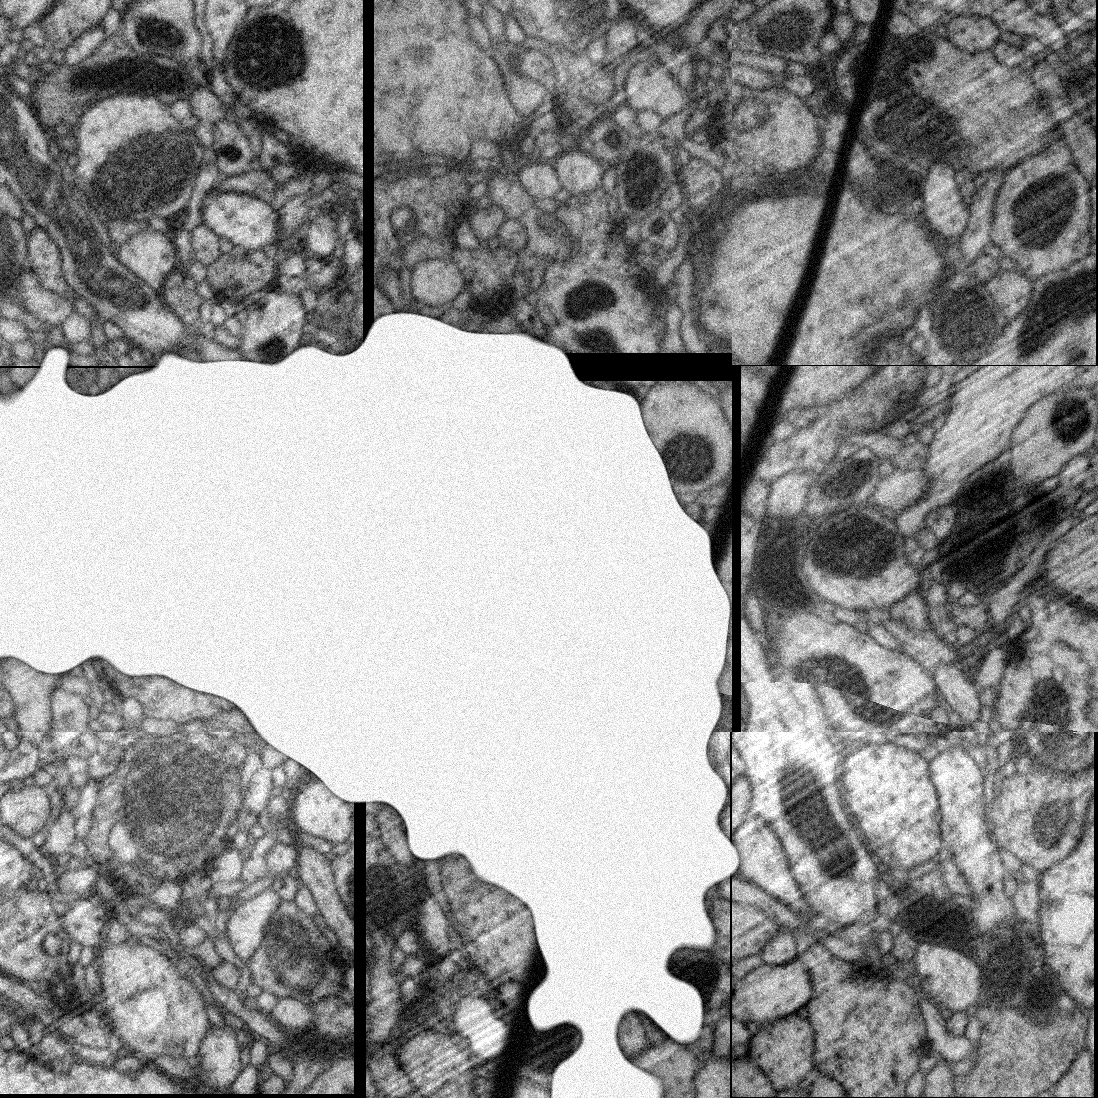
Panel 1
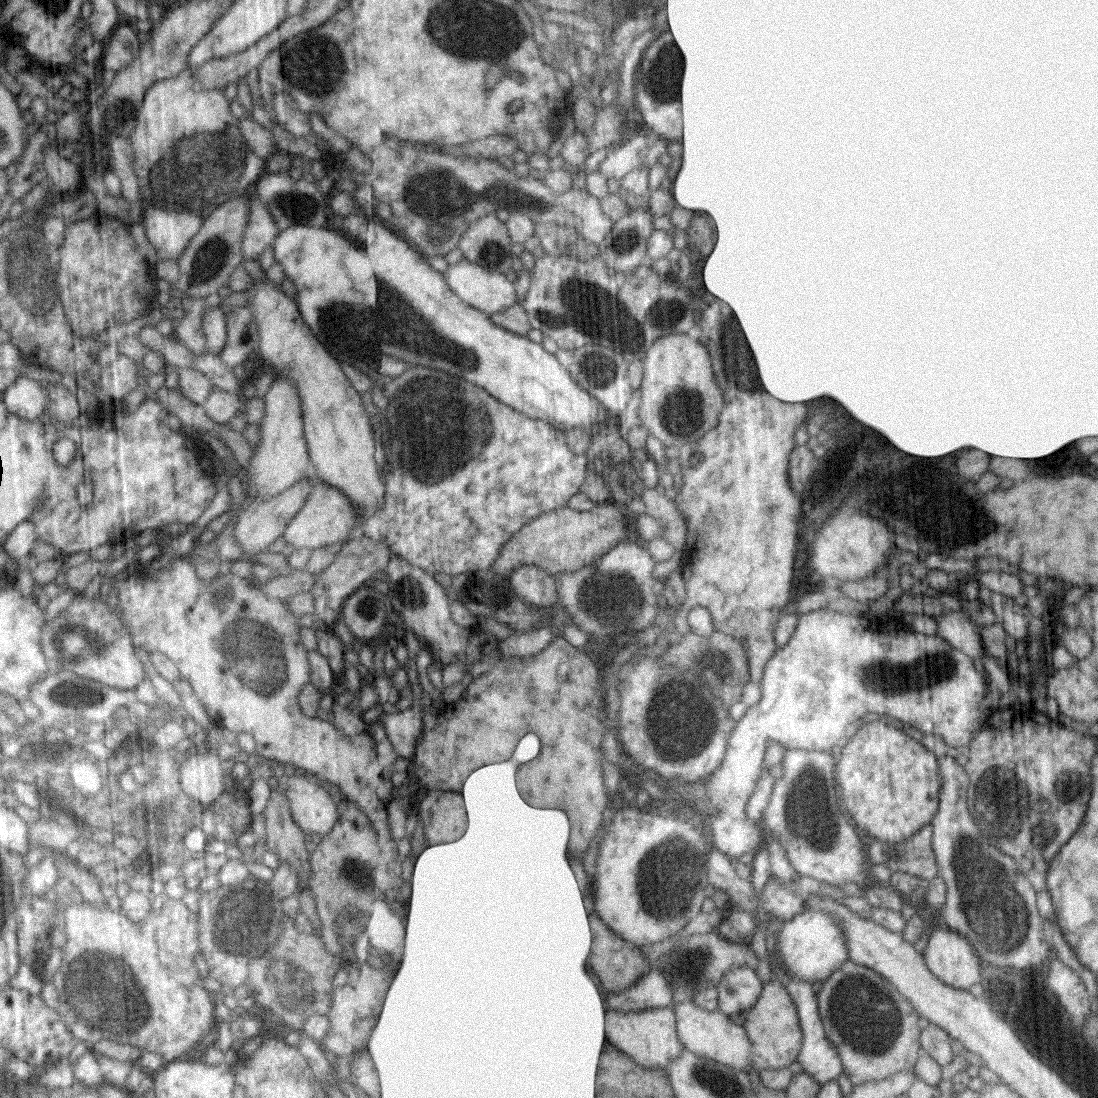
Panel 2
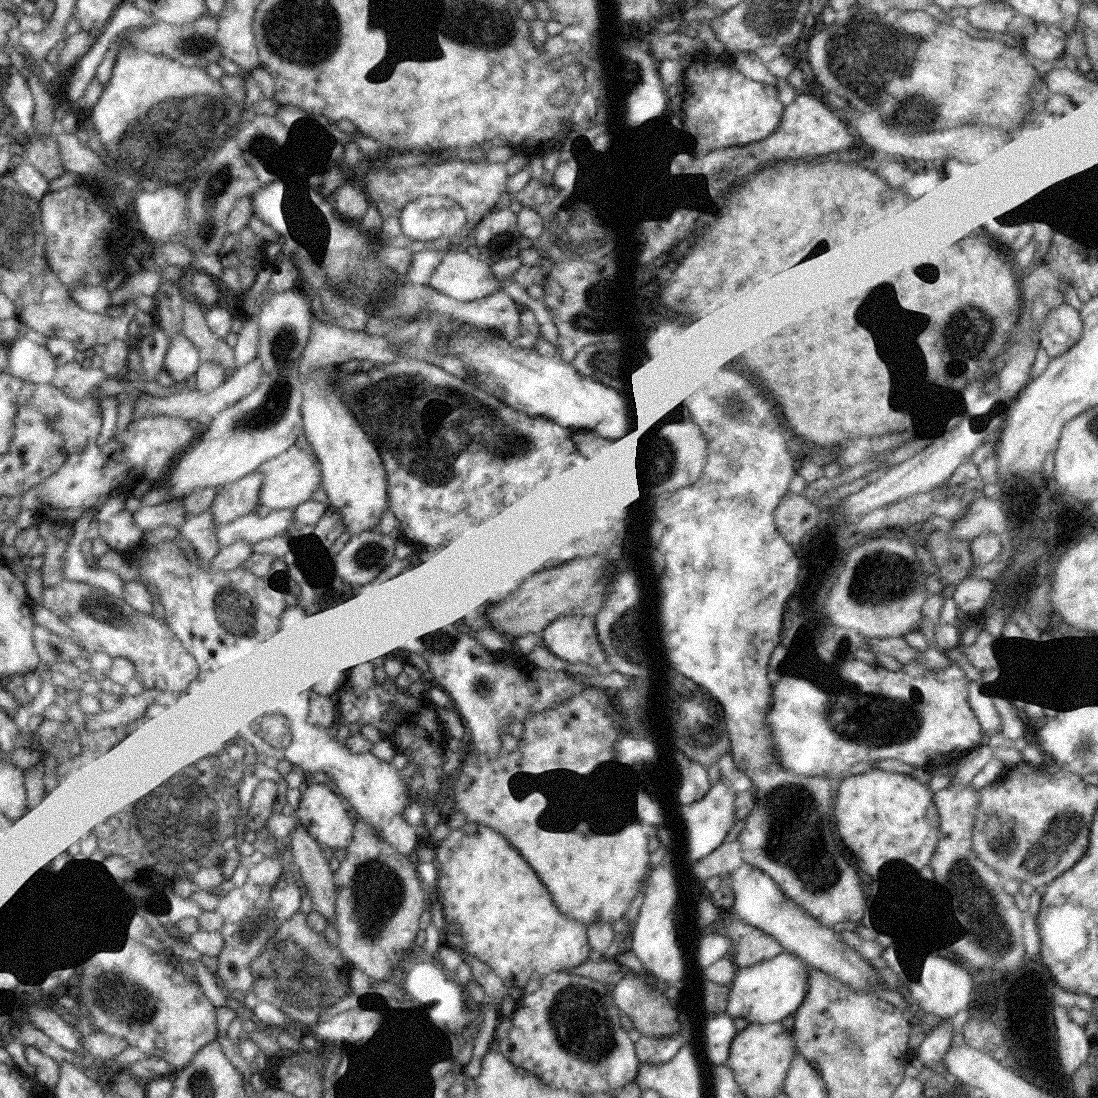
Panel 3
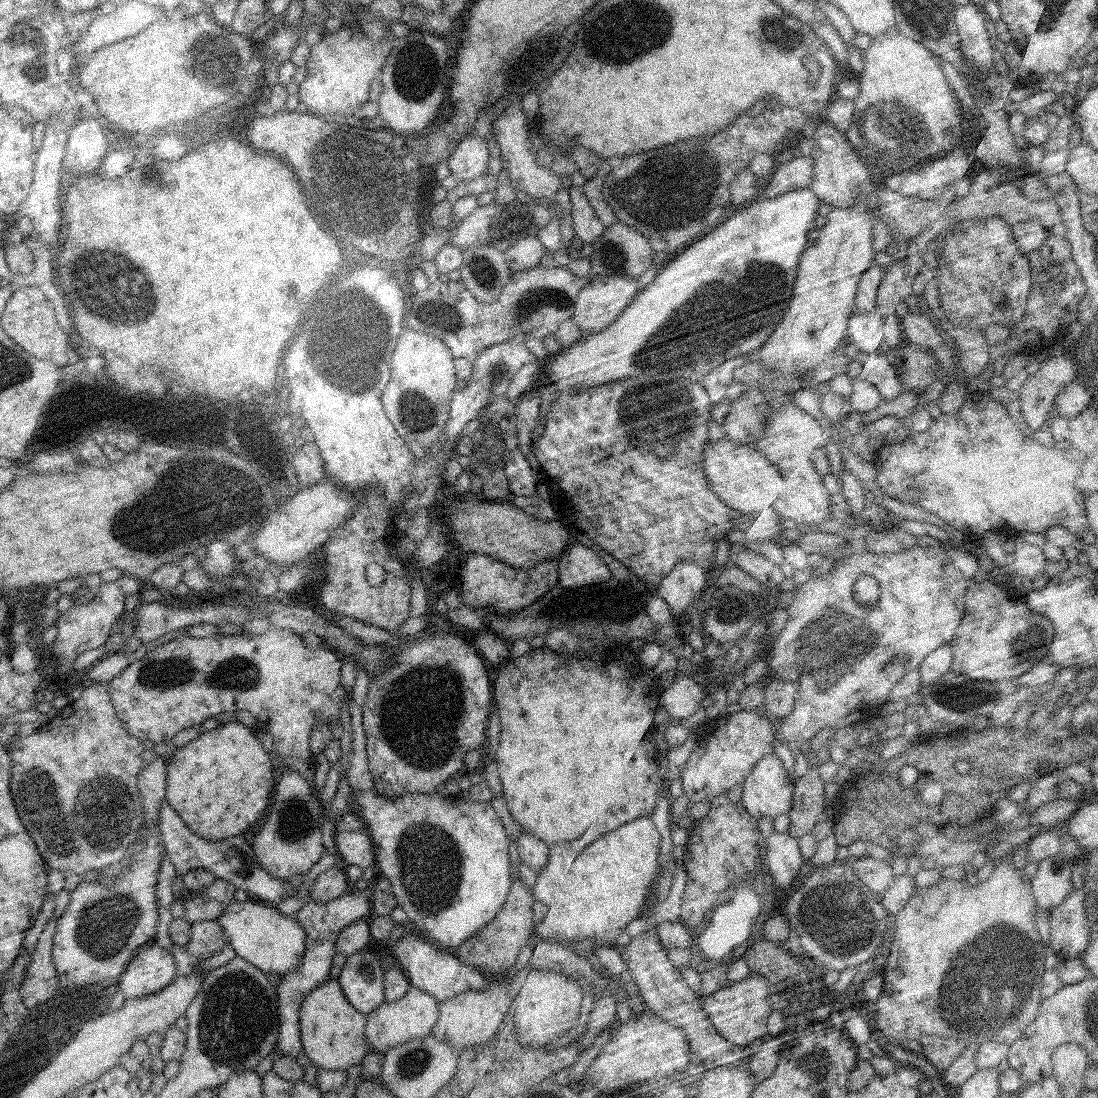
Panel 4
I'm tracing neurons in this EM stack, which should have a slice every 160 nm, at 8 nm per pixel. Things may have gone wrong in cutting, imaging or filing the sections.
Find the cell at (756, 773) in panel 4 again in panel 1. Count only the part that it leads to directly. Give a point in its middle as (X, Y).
(322, 809)

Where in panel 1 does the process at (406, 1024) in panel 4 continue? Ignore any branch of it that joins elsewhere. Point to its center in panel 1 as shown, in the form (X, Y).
(723, 1084)

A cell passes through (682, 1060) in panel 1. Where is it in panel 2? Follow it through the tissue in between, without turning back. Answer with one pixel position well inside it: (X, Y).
(651, 1036)

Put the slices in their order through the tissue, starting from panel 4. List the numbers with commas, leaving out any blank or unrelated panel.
4, 2, 3, 1

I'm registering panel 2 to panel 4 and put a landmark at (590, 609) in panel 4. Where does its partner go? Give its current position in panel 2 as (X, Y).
(515, 605)

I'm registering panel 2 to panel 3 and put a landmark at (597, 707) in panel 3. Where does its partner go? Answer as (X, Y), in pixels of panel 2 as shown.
(557, 670)

